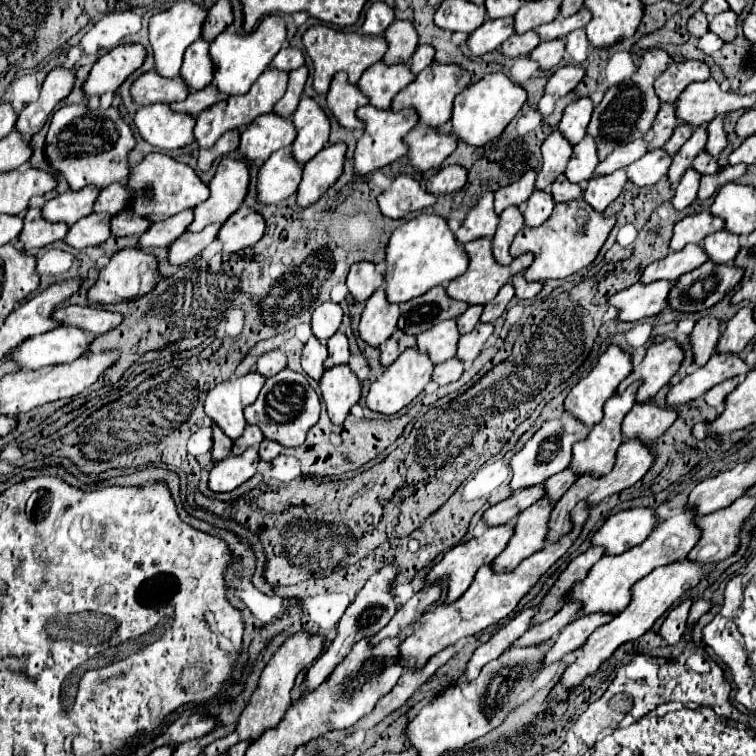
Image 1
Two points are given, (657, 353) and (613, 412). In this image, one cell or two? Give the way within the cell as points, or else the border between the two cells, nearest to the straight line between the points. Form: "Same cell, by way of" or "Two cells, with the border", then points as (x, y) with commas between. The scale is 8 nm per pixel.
Two cells, with the border (616, 393), (625, 392), (626, 388), (634, 382), (641, 382), (640, 387), (637, 389), (635, 403)

